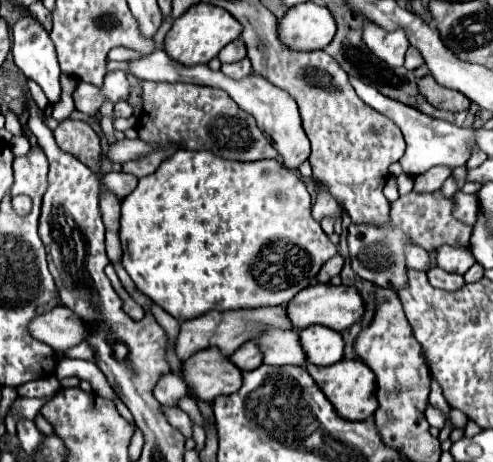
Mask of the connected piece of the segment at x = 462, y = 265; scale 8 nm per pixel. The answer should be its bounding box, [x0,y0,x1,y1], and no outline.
[436,246,474,274]

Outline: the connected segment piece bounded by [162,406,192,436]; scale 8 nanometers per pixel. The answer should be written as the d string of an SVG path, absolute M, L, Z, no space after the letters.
M162 406L162 414L166 416L166 420L170 422L170 426L178 428L184 436L192 436L190 432L190 418L186 412L182 412L180 408L170 408L170 406Z

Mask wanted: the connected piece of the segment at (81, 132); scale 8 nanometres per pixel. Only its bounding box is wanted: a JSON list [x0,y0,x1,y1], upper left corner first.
[54,120,100,174]

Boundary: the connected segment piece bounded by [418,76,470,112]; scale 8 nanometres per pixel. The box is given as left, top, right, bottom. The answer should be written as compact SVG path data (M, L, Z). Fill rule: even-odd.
M424 76L418 80L418 92L434 106L446 112L462 112L470 106L470 100L456 90L448 90L440 86L432 76Z

